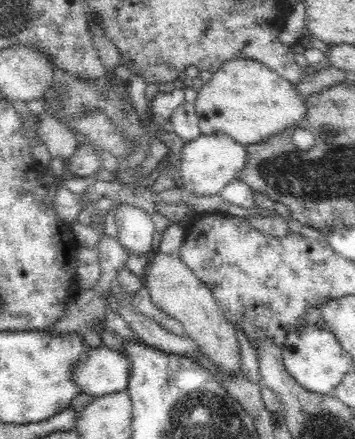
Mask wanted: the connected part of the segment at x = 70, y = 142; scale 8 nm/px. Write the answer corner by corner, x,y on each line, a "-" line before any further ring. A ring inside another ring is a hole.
42,118
39,130
44,135
44,142
52,157
63,162
72,158
72,154
78,148
76,134
72,134
71,130
64,128
60,122
53,121
52,118

